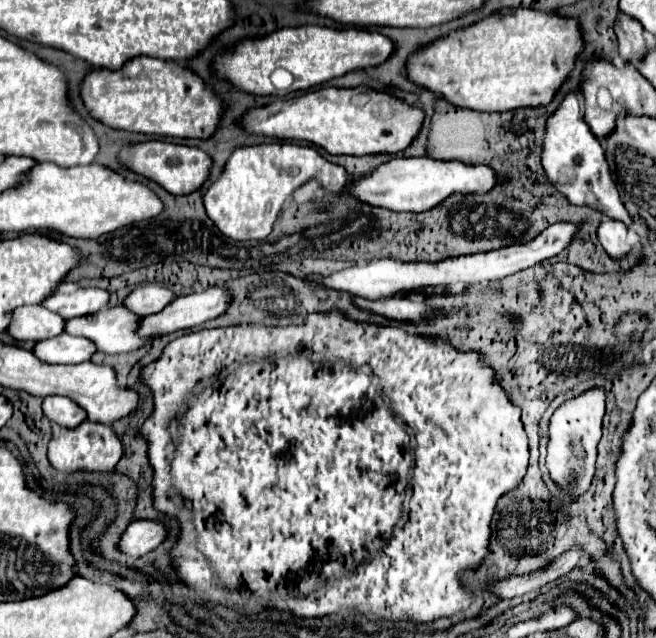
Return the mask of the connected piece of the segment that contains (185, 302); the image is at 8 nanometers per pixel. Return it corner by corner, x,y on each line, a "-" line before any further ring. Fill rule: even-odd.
212,286
200,294
188,294
174,298
164,312
142,318
142,336
164,336
174,330
200,326
226,312
230,296
226,288

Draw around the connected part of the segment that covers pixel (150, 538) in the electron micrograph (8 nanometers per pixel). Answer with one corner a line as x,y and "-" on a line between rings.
134,520
128,524
128,528
122,532
118,540
118,550
126,556
140,558
154,550
166,536
166,530
150,520

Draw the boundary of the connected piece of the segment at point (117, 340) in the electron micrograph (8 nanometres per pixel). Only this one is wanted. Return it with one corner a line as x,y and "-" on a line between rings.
124,306
102,308
102,312
94,312
94,316
68,320
66,334
94,340
100,352
120,354
136,350
146,342
146,338
136,334
138,322
140,318

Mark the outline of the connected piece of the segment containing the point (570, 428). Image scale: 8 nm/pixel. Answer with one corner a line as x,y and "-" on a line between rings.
600,386
584,390
580,396
566,400
550,418
550,438
548,438
548,456
546,468
550,478
558,488
570,488
572,498
582,496
594,478
596,472
596,454
598,442
602,438
602,418
606,412
606,390

